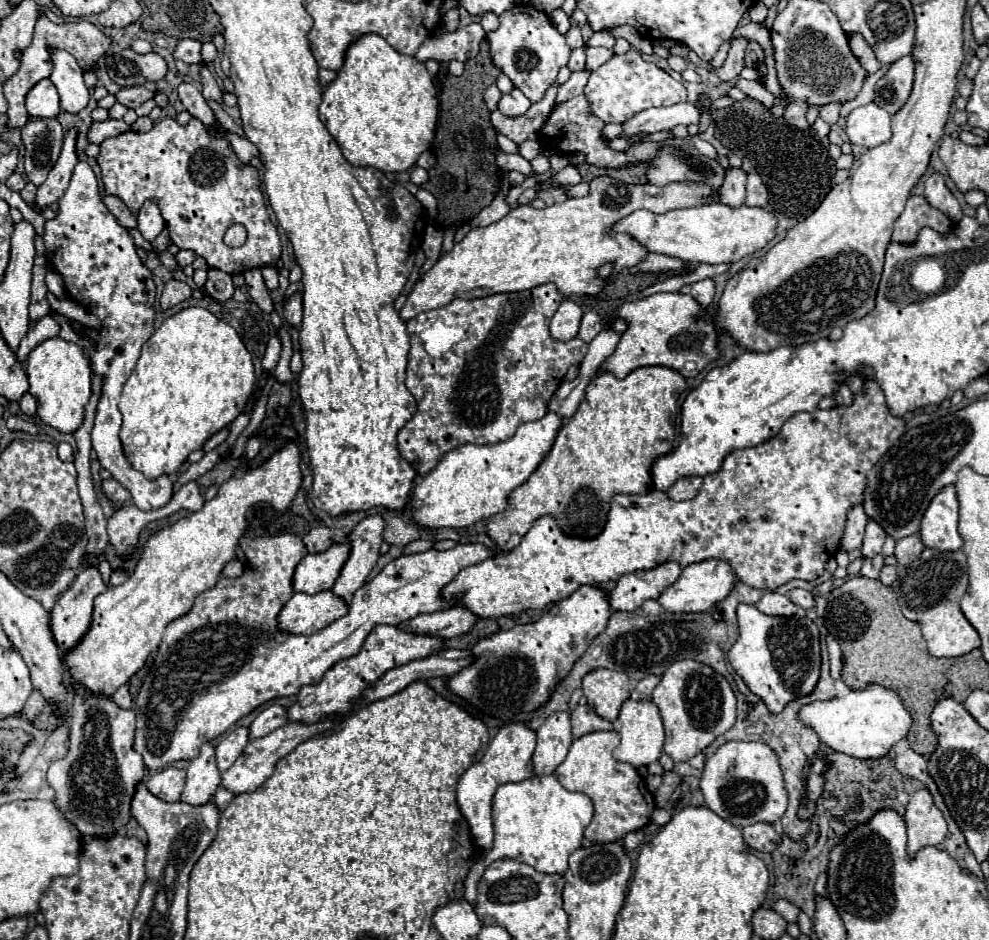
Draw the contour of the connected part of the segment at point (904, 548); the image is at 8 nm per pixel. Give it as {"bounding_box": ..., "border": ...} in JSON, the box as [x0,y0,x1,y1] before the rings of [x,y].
{"bounding_box":[895,533,925,567],"border":[[[917,533],[899,539],[897,545],[895,545],[895,557],[897,557],[897,563],[903,565],[903,567],[909,565],[911,561],[915,561],[915,559],[921,555],[923,549],[925,549],[925,547],[923,547],[923,543],[921,543],[921,539],[919,539]]]}

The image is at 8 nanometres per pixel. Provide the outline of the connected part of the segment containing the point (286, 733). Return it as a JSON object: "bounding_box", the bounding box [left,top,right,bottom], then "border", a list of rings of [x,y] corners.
{"bounding_box":[221,717,335,795],"border":[[[325,717],[325,719],[321,719],[321,721],[313,723],[313,725],[299,723],[299,721],[291,721],[291,723],[287,723],[287,725],[279,727],[279,729],[275,729],[273,733],[261,737],[261,739],[251,739],[251,741],[247,743],[245,751],[241,753],[241,757],[233,763],[233,767],[227,769],[227,771],[221,775],[223,787],[229,789],[229,791],[233,791],[235,795],[255,791],[259,785],[263,785],[263,783],[271,777],[271,773],[273,773],[273,769],[275,769],[275,765],[277,765],[277,761],[279,761],[281,757],[289,755],[299,743],[303,743],[303,741],[315,737],[317,733],[323,733],[323,731],[331,729],[333,723],[335,723],[333,717]]]}

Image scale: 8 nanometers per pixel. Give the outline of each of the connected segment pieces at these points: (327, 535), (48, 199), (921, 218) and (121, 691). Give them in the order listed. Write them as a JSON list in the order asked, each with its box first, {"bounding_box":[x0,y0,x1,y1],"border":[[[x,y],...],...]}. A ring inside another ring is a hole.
[{"bounding_box":[303,527,331,553],"border":[[[315,527],[311,529],[305,537],[303,537],[303,543],[307,547],[309,553],[321,553],[325,549],[331,547],[331,531],[329,527]]]},{"bounding_box":[37,129,79,211],"border":[[[71,129],[71,131],[67,131],[67,135],[63,139],[63,149],[61,149],[61,155],[59,155],[55,167],[51,169],[47,181],[37,189],[37,211],[55,203],[59,197],[63,197],[63,193],[71,181],[73,169],[79,161],[75,143],[77,143],[77,129]]]},{"bounding_box":[891,195,951,243],"border":[[[911,195],[907,199],[903,213],[895,221],[891,239],[899,241],[899,243],[911,243],[911,241],[915,241],[915,237],[923,225],[929,225],[931,229],[935,229],[939,233],[951,231],[949,217],[945,217],[941,211],[931,207],[925,197]]]},{"bounding_box":[113,683,133,709],"border":[[[127,683],[121,685],[121,687],[113,693],[113,701],[115,701],[119,707],[123,707],[123,709],[131,709],[131,707],[133,707],[133,699],[131,699],[131,695],[129,695],[129,685],[127,685]]]}]

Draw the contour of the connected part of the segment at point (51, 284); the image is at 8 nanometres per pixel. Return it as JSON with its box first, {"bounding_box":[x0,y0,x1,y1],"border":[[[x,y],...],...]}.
{"bounding_box":[45,271,67,299],"border":[[[49,271],[49,273],[47,273],[45,283],[47,283],[47,289],[49,289],[55,297],[59,297],[59,299],[65,299],[65,297],[67,297],[67,293],[65,293],[65,287],[63,287],[63,281],[61,281],[59,273]]]}

